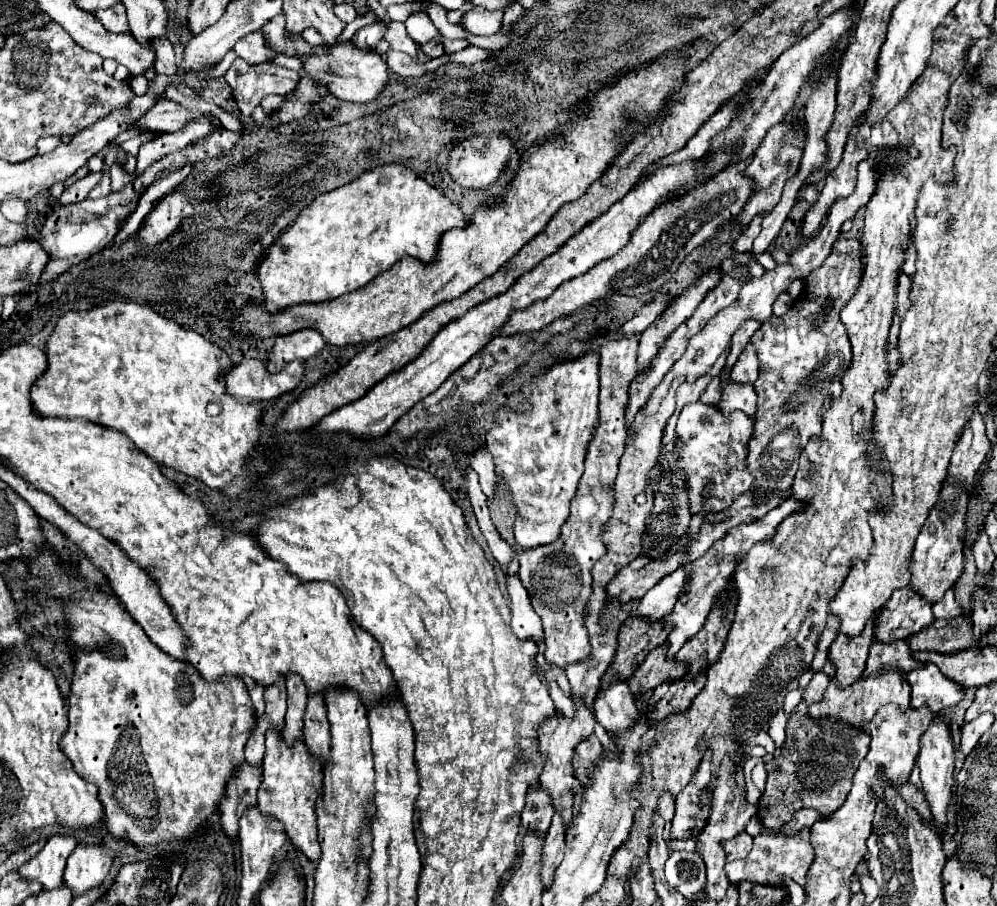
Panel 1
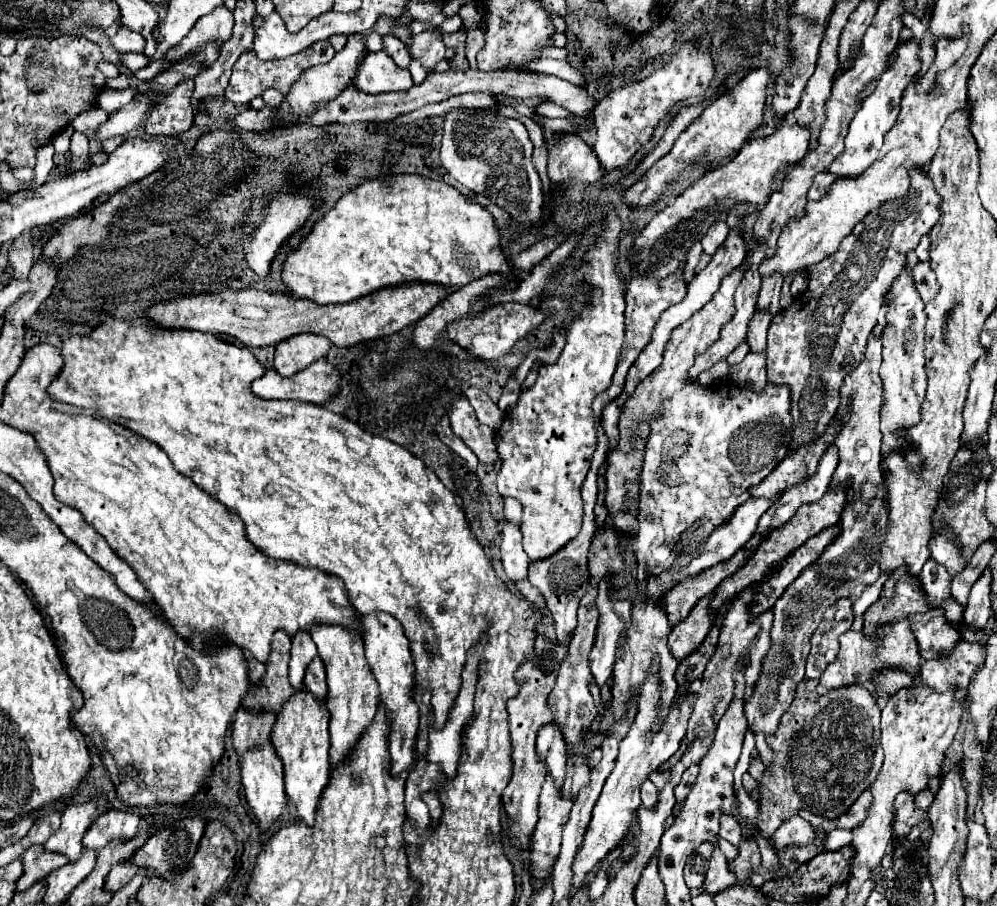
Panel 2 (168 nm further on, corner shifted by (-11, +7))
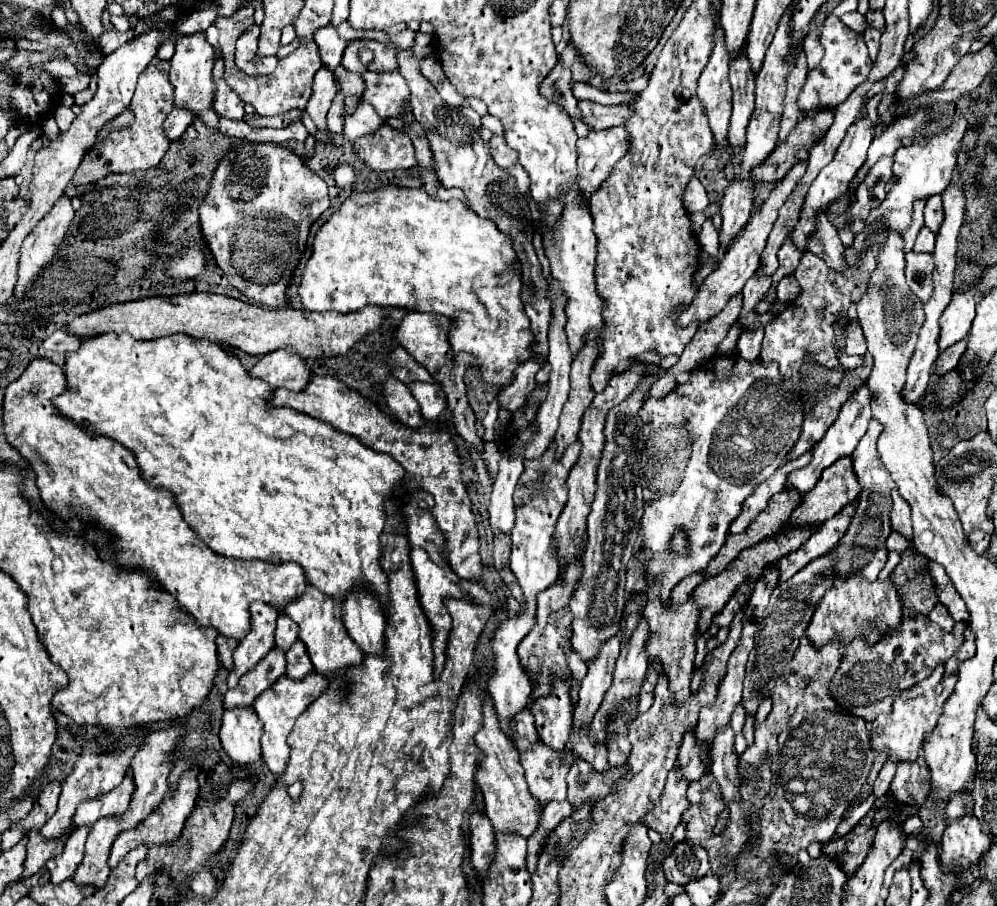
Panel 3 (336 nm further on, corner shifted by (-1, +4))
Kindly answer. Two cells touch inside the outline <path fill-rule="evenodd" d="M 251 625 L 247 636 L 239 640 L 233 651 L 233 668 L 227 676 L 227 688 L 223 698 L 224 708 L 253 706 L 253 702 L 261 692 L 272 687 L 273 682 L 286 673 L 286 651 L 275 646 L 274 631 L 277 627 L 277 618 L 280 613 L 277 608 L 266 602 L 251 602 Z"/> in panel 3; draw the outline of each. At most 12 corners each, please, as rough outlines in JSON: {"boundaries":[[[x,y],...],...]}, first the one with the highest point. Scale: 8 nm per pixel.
{"boundaries":[[[251,602],[247,636],[233,651],[227,688],[275,647],[280,613]],[[275,646],[239,678],[224,708],[253,706],[286,673],[286,651]]]}

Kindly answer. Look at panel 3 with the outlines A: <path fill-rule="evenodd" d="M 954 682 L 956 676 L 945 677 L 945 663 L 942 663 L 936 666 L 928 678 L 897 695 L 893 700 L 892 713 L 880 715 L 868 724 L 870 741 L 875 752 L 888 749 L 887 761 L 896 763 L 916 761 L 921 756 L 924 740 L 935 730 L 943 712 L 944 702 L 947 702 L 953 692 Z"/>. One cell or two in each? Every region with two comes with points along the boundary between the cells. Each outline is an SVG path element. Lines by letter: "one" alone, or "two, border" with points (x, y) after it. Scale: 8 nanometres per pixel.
A: one

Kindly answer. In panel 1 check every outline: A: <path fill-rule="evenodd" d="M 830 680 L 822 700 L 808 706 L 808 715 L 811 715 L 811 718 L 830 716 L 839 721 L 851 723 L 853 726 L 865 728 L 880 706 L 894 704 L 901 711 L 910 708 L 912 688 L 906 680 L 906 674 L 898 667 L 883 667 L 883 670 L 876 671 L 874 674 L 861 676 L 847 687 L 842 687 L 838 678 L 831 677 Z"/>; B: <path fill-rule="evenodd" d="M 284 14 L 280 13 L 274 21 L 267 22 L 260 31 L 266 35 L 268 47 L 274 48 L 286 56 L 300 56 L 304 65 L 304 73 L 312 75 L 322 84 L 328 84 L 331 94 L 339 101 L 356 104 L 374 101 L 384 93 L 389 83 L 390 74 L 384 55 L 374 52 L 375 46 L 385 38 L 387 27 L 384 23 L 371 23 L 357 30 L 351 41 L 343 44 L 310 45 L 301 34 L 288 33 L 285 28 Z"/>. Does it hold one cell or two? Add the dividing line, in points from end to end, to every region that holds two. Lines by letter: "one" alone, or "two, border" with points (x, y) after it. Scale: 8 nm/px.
A: one
B: two, border (351, 41), (358, 49), (373, 50)

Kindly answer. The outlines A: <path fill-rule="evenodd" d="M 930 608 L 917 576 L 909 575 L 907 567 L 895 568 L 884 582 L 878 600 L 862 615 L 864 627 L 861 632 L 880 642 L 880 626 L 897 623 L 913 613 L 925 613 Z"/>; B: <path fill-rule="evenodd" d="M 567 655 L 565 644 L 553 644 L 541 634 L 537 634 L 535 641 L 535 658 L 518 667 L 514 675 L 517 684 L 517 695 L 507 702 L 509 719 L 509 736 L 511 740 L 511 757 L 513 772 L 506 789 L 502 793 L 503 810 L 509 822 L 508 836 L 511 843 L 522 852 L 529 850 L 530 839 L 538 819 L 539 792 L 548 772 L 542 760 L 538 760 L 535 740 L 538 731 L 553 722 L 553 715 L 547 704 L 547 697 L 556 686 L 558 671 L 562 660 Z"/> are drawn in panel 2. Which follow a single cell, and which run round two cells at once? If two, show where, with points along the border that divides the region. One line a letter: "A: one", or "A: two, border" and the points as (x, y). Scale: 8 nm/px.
A: one
B: one

